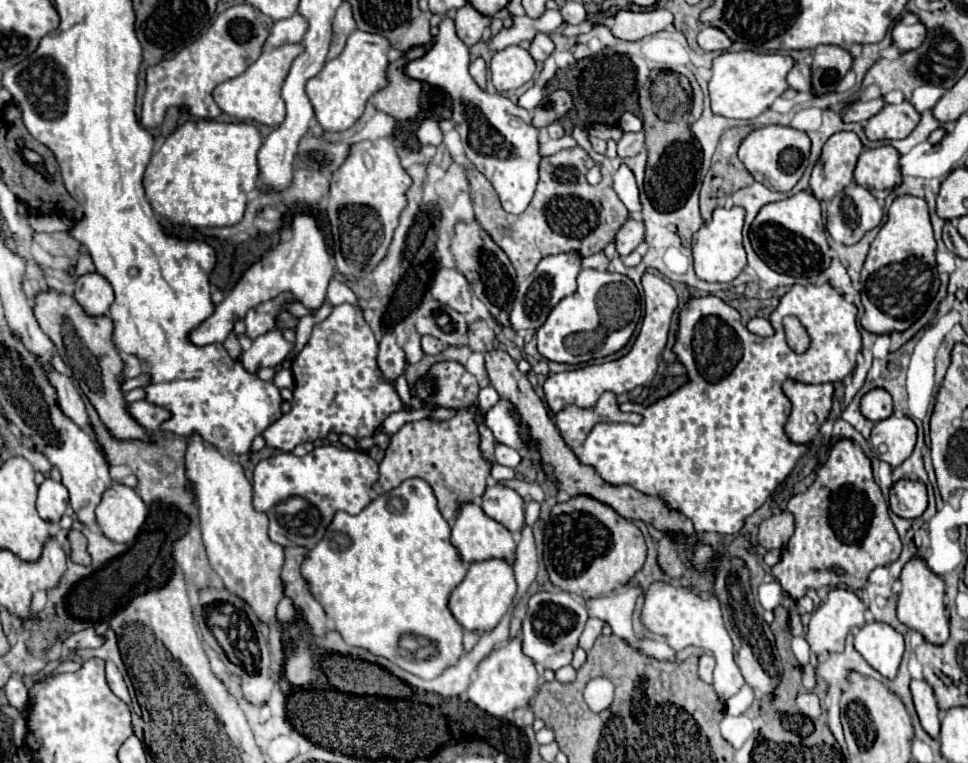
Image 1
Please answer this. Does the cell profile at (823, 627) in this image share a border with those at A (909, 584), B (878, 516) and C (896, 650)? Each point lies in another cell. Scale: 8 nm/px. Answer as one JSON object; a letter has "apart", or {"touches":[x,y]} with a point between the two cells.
{"A":"apart","B":{"touches":[845,587]},"C":{"touches":[858,627]}}

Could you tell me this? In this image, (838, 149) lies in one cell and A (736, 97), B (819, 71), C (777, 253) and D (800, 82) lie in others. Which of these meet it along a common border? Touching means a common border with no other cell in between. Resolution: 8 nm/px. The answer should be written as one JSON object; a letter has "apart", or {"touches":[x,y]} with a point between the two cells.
{"A":"apart","B":"apart","C":{"touches":[815,196]},"D":"apart"}

